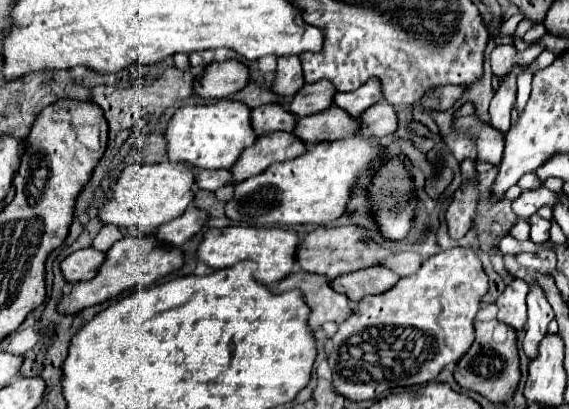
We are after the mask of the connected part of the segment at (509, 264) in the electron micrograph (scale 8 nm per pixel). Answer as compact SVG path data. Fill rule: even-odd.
M505 256L505 268L515 276L515 278L525 278L525 276L529 276L529 272L535 272L535 270L527 270L527 268L523 268L523 266L519 266L515 260L513 260L513 256Z

